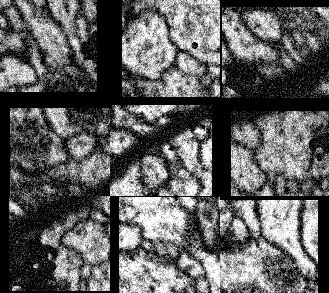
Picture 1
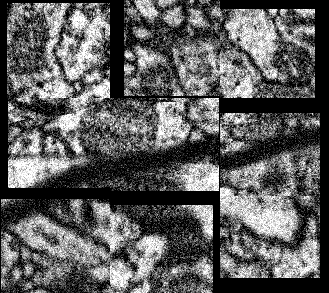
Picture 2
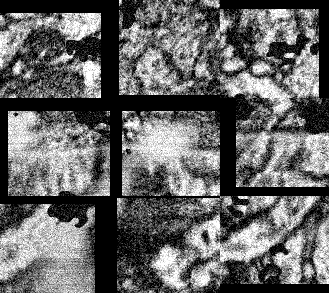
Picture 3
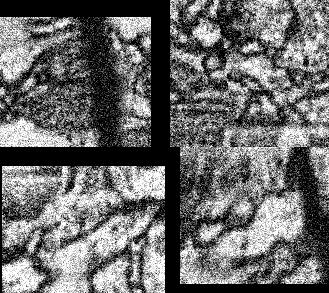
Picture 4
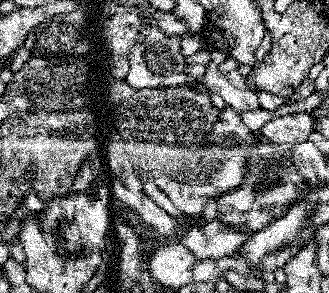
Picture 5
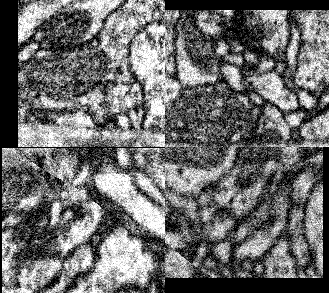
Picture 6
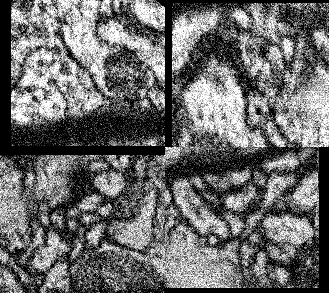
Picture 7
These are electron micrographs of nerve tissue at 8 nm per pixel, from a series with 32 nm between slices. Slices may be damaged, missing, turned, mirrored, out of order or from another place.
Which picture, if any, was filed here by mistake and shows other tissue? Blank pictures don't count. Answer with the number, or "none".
1

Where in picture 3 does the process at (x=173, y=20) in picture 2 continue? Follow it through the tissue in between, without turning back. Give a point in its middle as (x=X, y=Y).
(x=207, y=0)

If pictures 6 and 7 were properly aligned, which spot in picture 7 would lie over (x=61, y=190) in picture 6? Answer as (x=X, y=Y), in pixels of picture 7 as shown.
(x=284, y=22)

